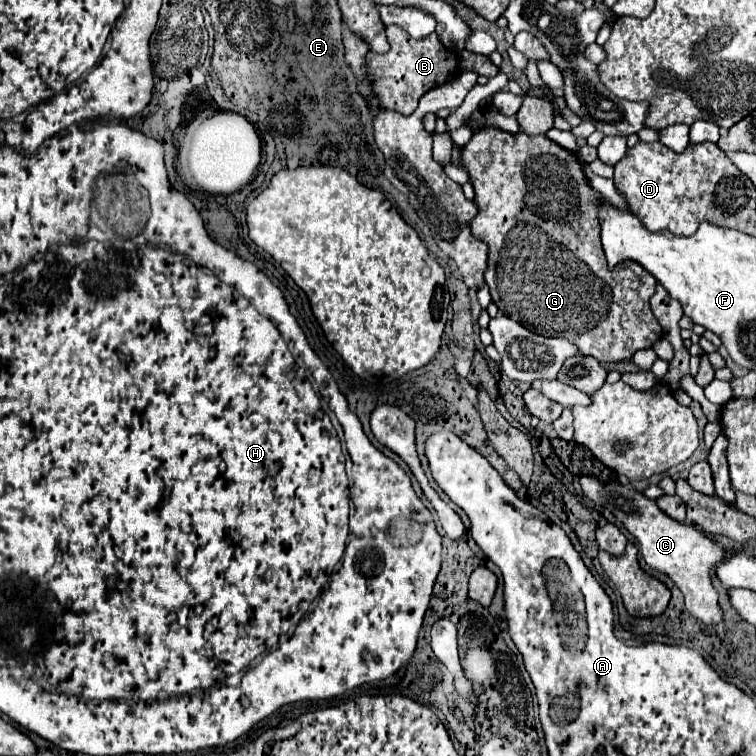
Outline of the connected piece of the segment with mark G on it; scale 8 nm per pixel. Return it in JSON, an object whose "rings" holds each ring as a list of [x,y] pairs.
{"rings":[[[482,127],[464,145],[462,161],[468,169],[472,185],[476,189],[476,199],[474,201],[478,205],[478,215],[470,223],[472,235],[488,245],[488,267],[486,267],[486,273],[484,273],[484,281],[490,287],[492,301],[498,305],[498,309],[506,317],[522,323],[526,329],[534,331],[536,335],[568,339],[570,343],[574,343],[578,347],[578,351],[582,355],[592,355],[600,363],[630,359],[638,349],[654,347],[654,343],[662,339],[662,327],[660,327],[658,319],[654,317],[654,313],[650,309],[650,297],[656,291],[656,279],[642,265],[638,265],[636,261],[622,261],[614,269],[608,269],[608,261],[606,261],[606,255],[604,255],[604,249],[602,249],[602,243],[600,243],[598,191],[592,189],[592,185],[588,183],[588,177],[584,175],[584,169],[582,169],[582,161],[572,151],[568,151],[568,149],[560,147],[558,143],[550,141],[546,135],[534,135],[532,137],[532,135],[526,135],[526,133],[508,133],[508,131],[502,131],[498,127]]]}

